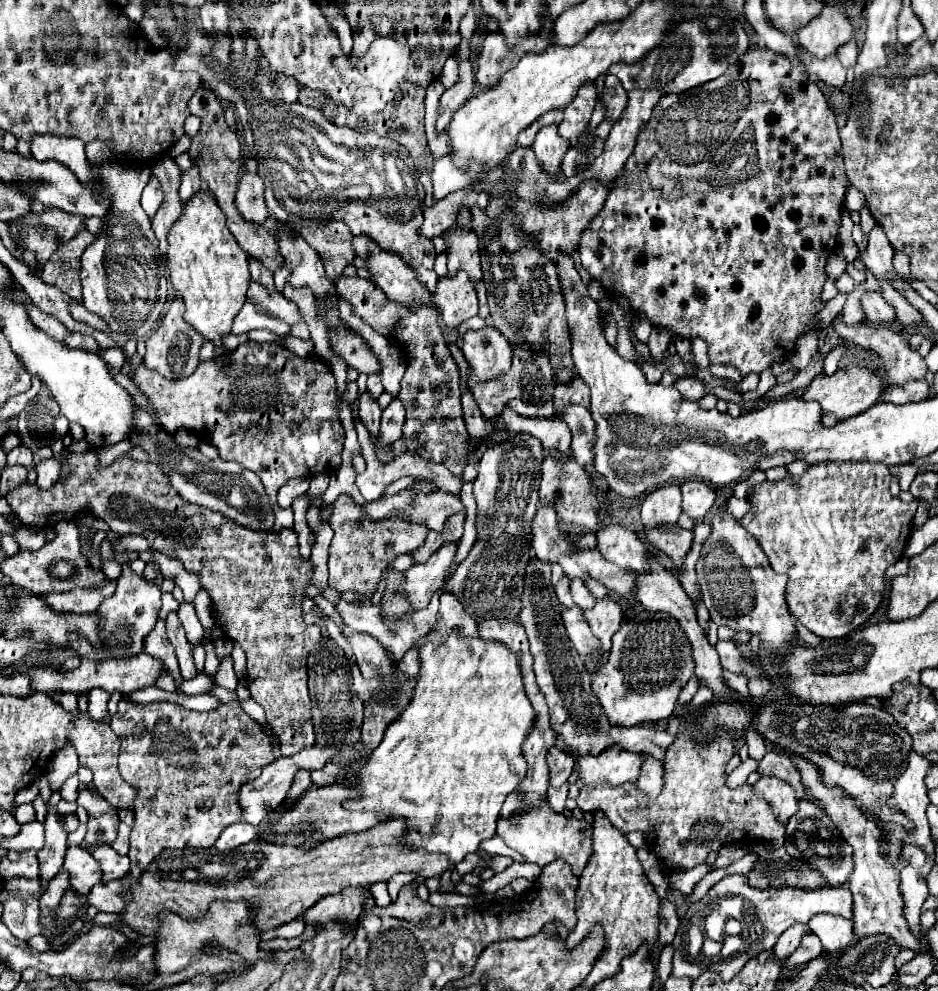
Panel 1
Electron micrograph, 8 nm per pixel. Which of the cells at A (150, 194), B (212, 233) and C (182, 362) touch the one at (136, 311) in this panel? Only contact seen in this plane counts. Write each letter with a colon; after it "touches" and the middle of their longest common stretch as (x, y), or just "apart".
A: touches (140, 200)
B: touches (167, 270)
C: touches (157, 322)

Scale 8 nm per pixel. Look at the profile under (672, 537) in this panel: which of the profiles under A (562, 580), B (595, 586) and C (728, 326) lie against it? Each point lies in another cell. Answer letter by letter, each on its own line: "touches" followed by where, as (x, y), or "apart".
A: apart
B: apart
C: apart

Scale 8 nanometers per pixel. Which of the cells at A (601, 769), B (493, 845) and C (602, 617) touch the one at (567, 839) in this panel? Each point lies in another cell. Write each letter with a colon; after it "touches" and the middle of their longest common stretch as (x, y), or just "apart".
A: apart
B: touches (510, 847)
C: apart

